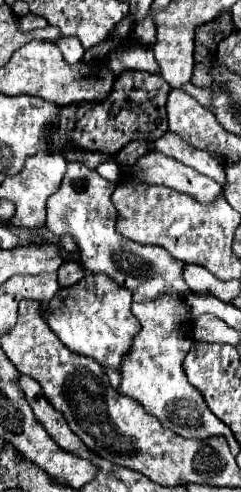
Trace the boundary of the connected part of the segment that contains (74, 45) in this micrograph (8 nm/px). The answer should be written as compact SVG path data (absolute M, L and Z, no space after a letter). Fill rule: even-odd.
M59 38L57 42L55 42L57 46L59 46L59 50L63 52L63 56L65 56L65 60L69 62L69 64L75 64L75 62L79 62L81 58L83 58L83 54L85 54L85 48L81 48L81 42L77 40L77 38Z

